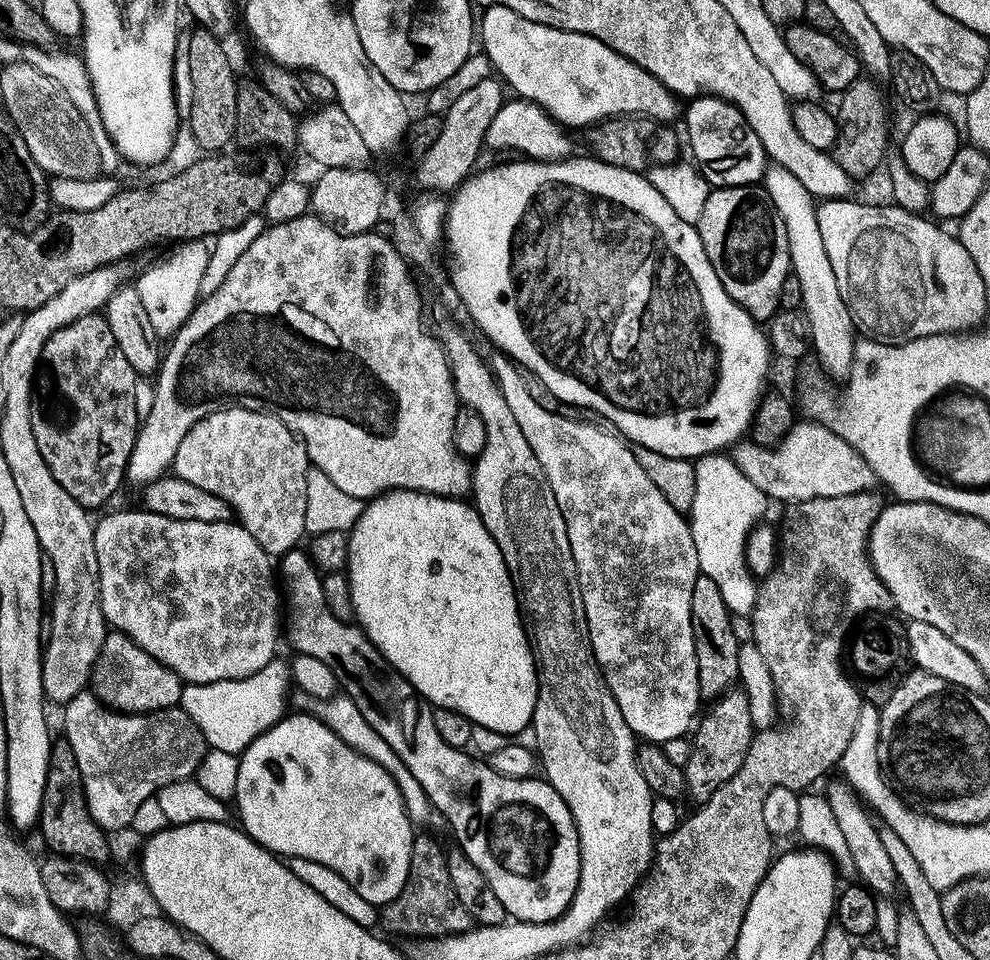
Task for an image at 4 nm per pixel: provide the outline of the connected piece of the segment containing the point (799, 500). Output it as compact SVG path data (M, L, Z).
M812 420L796 422L775 447L741 443L740 453L734 456L738 470L742 470L742 474L746 474L746 478L750 478L750 482L754 482L769 501L781 500L788 504L784 506L799 506L808 500L833 500L873 491L878 481L866 458L862 458L858 450L854 450L854 446L846 443L838 433Z

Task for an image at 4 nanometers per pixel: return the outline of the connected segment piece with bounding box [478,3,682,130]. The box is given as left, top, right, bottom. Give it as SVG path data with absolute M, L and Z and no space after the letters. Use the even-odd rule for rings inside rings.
M493 3L478 20L478 40L484 43L482 52L489 56L495 75L509 89L512 88L517 97L530 100L544 109L557 124L565 129L588 128L591 124L603 125L623 117L639 117L661 122L672 122L682 112L682 104L675 92L671 92L658 78L645 68L639 68L633 60L627 60L610 46L606 46L598 38L567 32L554 26L546 26L542 22L534 22L530 18L522 18L514 10Z

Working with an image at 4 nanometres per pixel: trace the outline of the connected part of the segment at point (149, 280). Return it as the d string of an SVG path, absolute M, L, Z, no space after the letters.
M197 238L190 241L181 241L164 260L150 267L139 278L134 289L140 296L149 321L152 323L155 335L158 338L168 338L175 335L180 327L192 316L201 295L201 279L209 262L211 249L207 241Z

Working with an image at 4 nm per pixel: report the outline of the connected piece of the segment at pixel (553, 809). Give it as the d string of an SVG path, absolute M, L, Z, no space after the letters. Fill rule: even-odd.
M295 548L285 552L278 562L278 574L282 583L282 598L284 601L284 636L286 642L288 640L289 644L298 653L312 658L311 661L326 664L326 666L333 670L337 679L342 679L343 691L353 700L354 704L358 706L362 717L366 718L366 722L368 722L369 725L373 727L373 730L381 736L382 740L394 750L394 754L406 764L407 770L410 770L410 772L414 774L414 778L418 780L419 785L422 786L422 790L428 795L431 807L435 809L437 813L440 811L441 814L448 819L448 824L452 827L452 832L456 835L457 842L460 843L457 844L459 851L464 852L466 858L485 876L489 888L494 890L494 894L497 895L498 902L501 903L503 911L507 914L509 912L509 914L512 915L509 917L511 917L513 921L523 922L525 924L545 924L551 920L557 920L572 904L576 887L580 881L580 843L578 842L578 834L574 826L574 818L570 814L566 802L562 802L558 790L554 790L554 786L543 778L519 780L518 778L504 777L502 774L496 773L483 759L477 758L475 755L472 755L473 757L467 756L469 753L463 748L449 746L448 743L440 737L438 730L434 727L433 705L429 704L428 701L417 692L416 687L414 687L367 638L350 640L349 626L336 618L331 610L331 608L333 608L331 603L324 598L322 578L319 569L315 565L315 561L312 560L311 555L307 551L302 552L301 550L300 548Z

